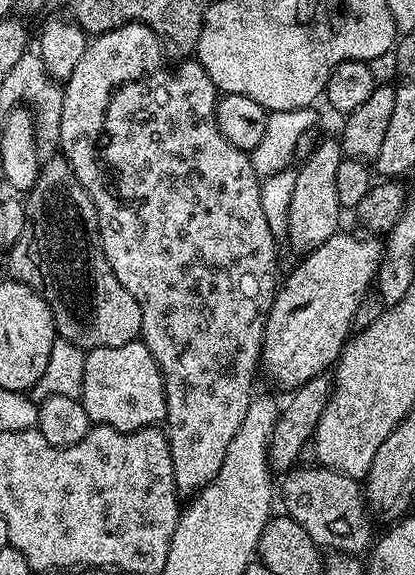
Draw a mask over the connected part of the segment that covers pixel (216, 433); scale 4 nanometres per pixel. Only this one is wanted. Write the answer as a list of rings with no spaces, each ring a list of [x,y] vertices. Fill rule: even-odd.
[[[127,23],[123,27],[106,31],[103,35],[94,36],[88,42],[85,57],[77,61],[77,69],[73,69],[73,73],[65,80],[59,146],[77,181],[93,201],[99,222],[99,243],[117,281],[121,281],[121,285],[129,289],[129,293],[133,293],[133,297],[139,302],[143,326],[141,342],[147,346],[149,353],[153,353],[159,372],[163,375],[163,388],[167,398],[165,434],[171,450],[175,485],[180,492],[194,493],[213,481],[217,469],[221,469],[221,461],[225,461],[225,449],[229,449],[229,441],[233,441],[237,429],[241,429],[241,421],[245,421],[245,413],[249,413],[253,398],[251,386],[255,383],[255,370],[260,370],[261,367],[265,325],[281,283],[281,271],[279,275],[279,251],[275,248],[277,236],[269,229],[269,221],[265,221],[265,212],[261,209],[261,176],[251,164],[248,152],[225,141],[215,120],[217,88],[209,73],[205,73],[205,69],[197,61],[180,62],[183,64],[176,71],[170,71],[166,61],[168,62],[158,37],[144,23]]]

